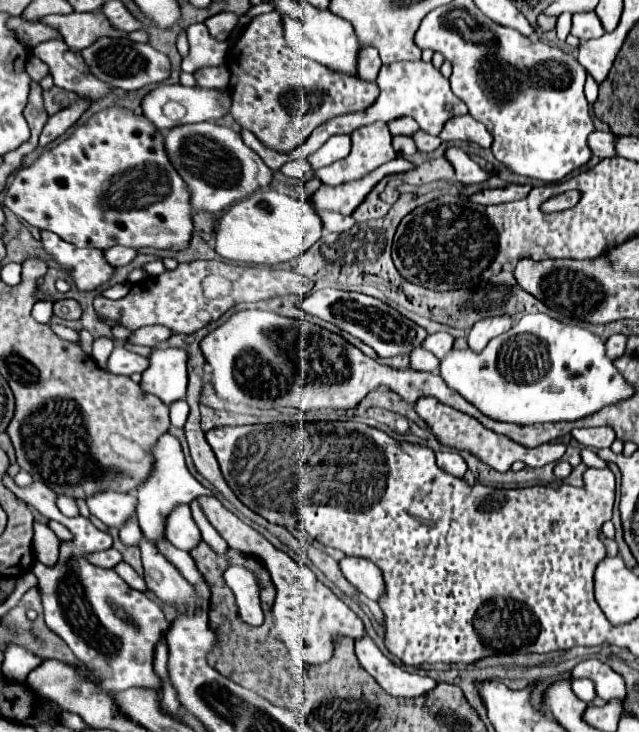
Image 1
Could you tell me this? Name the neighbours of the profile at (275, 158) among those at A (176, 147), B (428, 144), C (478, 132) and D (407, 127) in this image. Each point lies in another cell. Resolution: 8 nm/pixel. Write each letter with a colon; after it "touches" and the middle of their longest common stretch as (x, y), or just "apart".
A: touches (255, 153)
B: touches (429, 133)
C: touches (450, 120)
D: touches (409, 117)

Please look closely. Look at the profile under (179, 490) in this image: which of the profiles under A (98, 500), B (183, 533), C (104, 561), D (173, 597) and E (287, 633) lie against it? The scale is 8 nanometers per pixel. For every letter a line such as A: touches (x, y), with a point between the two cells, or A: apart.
A: touches (136, 503)
B: touches (169, 513)
C: apart
D: touches (149, 540)
E: touches (205, 495)

